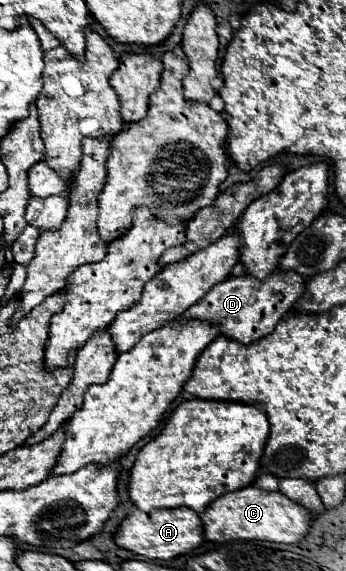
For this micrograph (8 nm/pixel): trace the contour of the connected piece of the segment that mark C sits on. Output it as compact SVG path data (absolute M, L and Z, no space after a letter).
M253 485L221 495L201 515L203 537L213 543L225 541L275 541L275 543L297 543L311 523L311 515L297 503L289 501L283 493L261 491Z

